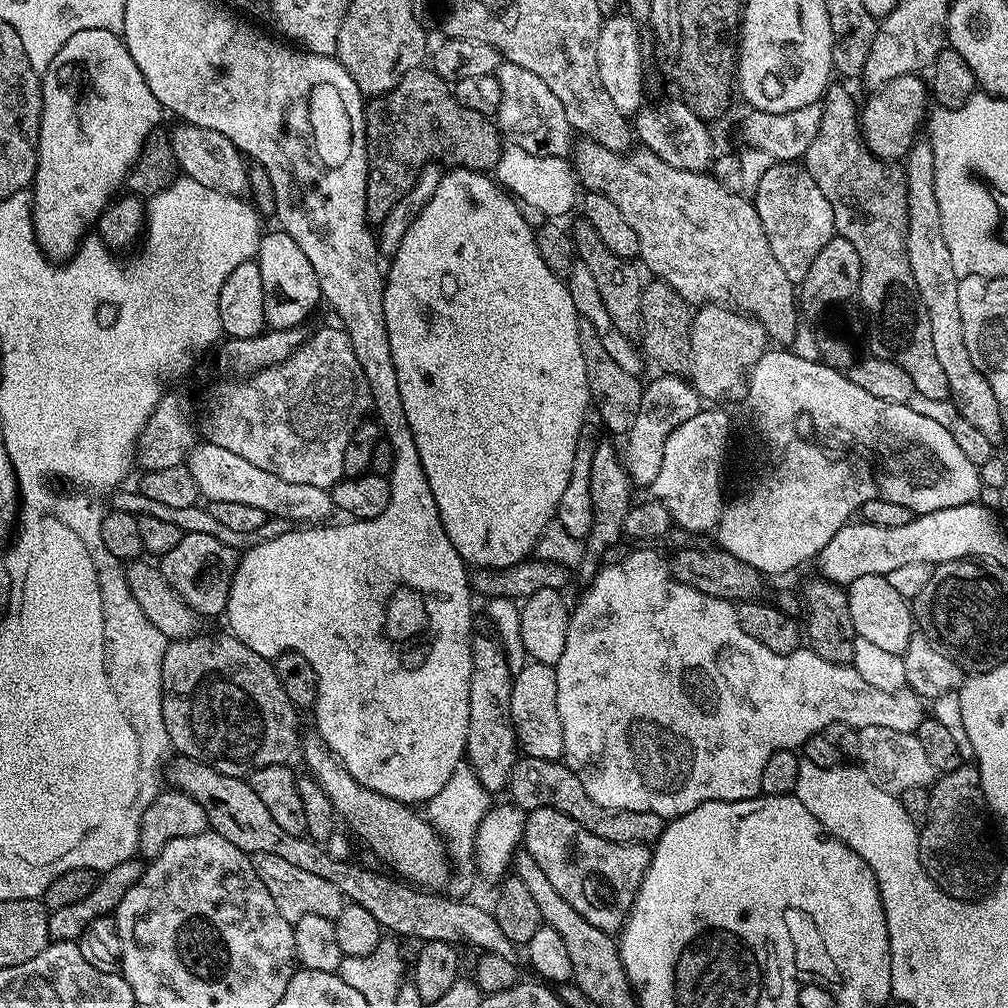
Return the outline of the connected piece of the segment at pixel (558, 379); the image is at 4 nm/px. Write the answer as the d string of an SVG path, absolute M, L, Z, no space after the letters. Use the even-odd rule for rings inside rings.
M454 168L445 171L442 182L438 182L438 190L434 190L434 198L426 202L426 206L416 215L410 230L406 230L406 238L398 246L396 253L390 257L389 268L386 268L384 281L384 321L390 338L390 354L394 358L394 370L398 374L398 394L402 394L402 410L406 410L406 422L410 422L410 430L414 434L414 446L418 446L418 458L422 458L422 470L426 474L426 482L430 482L430 494L434 494L434 502L438 506L438 514L442 518L442 526L465 565L475 566L477 569L498 569L509 567L533 555L540 535L553 523L558 502L562 502L562 493L566 491L566 482L570 482L570 474L574 466L574 454L584 428L584 415L590 412L590 397L588 394L588 379L586 378L586 362L582 362L582 346L580 345L580 316L574 306L574 298L570 298L567 283L556 276L542 262L542 254L538 254L536 234L528 225L526 218L522 218L520 204L509 193L500 187L491 175L475 172L469 168Z

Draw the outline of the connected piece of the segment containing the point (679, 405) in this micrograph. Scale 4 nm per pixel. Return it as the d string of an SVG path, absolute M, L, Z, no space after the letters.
M656 374L649 384L643 385L642 402L638 406L638 418L634 418L634 426L626 433L625 444L622 444L624 465L633 485L651 486L654 478L658 478L658 470L662 470L662 454L666 450L666 438L682 422L694 418L702 410L702 401L695 388L683 376Z

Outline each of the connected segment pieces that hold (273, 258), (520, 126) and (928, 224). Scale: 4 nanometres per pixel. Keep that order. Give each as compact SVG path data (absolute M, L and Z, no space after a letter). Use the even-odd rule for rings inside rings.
M283 230L276 232L265 231L260 238L260 247L255 254L255 262L258 270L262 270L262 294L266 306L266 324L269 329L274 328L299 328L305 322L304 319L316 308L316 303L321 303L320 287L318 286L318 274L314 274L314 266L310 266L310 258L302 254L298 242L290 238Z
M501 63L495 78L502 86L502 102L494 117L501 133L530 154L567 157L574 148L574 133L562 102L554 98L554 90L538 74L530 74L517 64Z
M918 143L913 144L902 167L908 191L906 254L910 258L910 270L914 270L914 282L918 282L922 306L926 306L926 314L930 314L934 354L946 374L950 404L960 411L957 412L959 419L971 422L993 442L999 441L1000 431L1005 431L1006 426L1000 417L998 400L994 398L994 390L990 390L990 382L986 382L974 362L970 362L970 354L966 354L966 342L962 338L962 314L958 314L960 277L956 275L950 249L946 247L946 238L942 234L942 214L935 194L931 152Z

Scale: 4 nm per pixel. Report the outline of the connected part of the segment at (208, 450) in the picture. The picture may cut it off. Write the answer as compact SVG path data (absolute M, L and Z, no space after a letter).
M197 443L186 465L193 474L199 495L208 502L242 502L245 506L258 506L265 517L289 520L293 526L323 525L329 519L327 516L334 512L329 489L305 486L302 482L286 482L286 478L269 474L259 466L246 462L246 458L241 458L217 444Z

